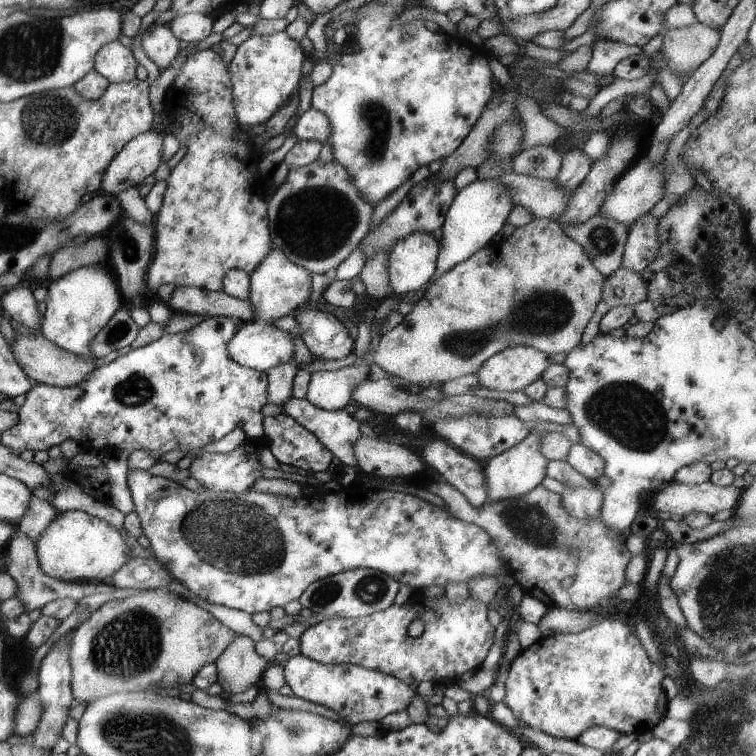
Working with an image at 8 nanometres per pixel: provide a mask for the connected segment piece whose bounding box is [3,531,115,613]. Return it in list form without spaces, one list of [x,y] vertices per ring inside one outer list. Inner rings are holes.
[[[19,531],[12,534],[12,537],[9,542],[5,544],[3,550],[5,550],[8,556],[8,563],[4,567],[4,572],[11,576],[17,585],[14,596],[22,602],[24,608],[23,613],[28,613],[34,608],[40,609],[45,603],[51,602],[55,599],[69,597],[78,601],[85,595],[92,595],[95,593],[108,595],[108,593],[115,589],[114,586],[107,581],[99,581],[98,583],[87,581],[65,582],[47,576],[39,568],[34,542]]]

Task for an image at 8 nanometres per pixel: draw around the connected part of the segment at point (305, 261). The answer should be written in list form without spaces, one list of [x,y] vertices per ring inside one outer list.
[[[317,159],[306,165],[288,165],[286,178],[266,198],[269,240],[291,262],[312,273],[325,273],[337,268],[357,247],[368,231],[374,206],[354,187],[349,173],[335,159],[320,164]]]

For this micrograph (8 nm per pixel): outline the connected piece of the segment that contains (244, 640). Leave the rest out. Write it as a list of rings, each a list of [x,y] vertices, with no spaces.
[[[237,635],[214,660],[218,672],[216,682],[226,696],[253,688],[253,684],[262,678],[268,662],[255,652],[253,646],[249,637]]]

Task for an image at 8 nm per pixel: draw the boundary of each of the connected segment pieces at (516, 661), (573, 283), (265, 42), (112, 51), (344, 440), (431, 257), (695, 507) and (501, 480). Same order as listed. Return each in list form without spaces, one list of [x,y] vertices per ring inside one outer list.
[[[605,618],[578,633],[561,633],[557,636],[541,637],[526,649],[522,649],[520,653],[507,664],[507,672],[506,689],[502,698],[503,704],[508,706],[512,710],[515,718],[522,723],[528,724],[530,727],[538,731],[543,731],[546,735],[558,739],[577,740],[583,731],[595,725],[614,730],[626,739],[638,737],[641,733],[649,733],[655,724],[661,720],[661,717],[665,714],[665,707],[668,701],[667,698],[665,698],[663,688],[661,688],[661,679],[664,677],[665,671],[647,656],[639,639],[631,632],[631,628],[621,619]]]
[[[533,217],[527,224],[514,228],[507,238],[497,242],[487,242],[479,250],[476,250],[469,258],[453,265],[447,272],[441,273],[428,287],[423,297],[414,304],[409,313],[403,316],[394,328],[377,338],[372,357],[375,364],[397,378],[407,380],[411,386],[436,382],[438,384],[455,379],[469,373],[476,373],[481,363],[489,356],[507,348],[508,346],[523,345],[533,347],[544,352],[547,356],[557,352],[568,353],[580,342],[582,332],[585,330],[587,321],[591,318],[596,304],[599,302],[602,291],[604,276],[593,266],[585,251],[574,240],[571,240],[560,227],[556,220],[543,217]]]
[[[287,31],[249,37],[237,46],[228,71],[234,113],[239,124],[251,127],[265,122],[296,91],[305,56],[296,35]]]
[[[111,41],[94,54],[92,68],[109,83],[126,83],[135,79],[137,64],[129,48],[121,45],[119,41]]]
[[[295,396],[291,399],[287,399],[282,404],[282,411],[290,416],[295,422],[298,422],[303,428],[306,428],[311,432],[311,434],[315,435],[315,438],[319,440],[319,442],[331,452],[334,457],[337,457],[343,464],[347,466],[353,467],[355,466],[354,454],[353,454],[353,443],[357,440],[357,437],[360,436],[359,429],[357,428],[360,424],[359,421],[356,421],[350,415],[350,408],[341,408],[334,411],[326,411],[316,406],[313,406],[306,398],[305,399],[297,399]]]
[[[411,231],[388,250],[388,283],[391,294],[419,290],[434,274],[438,240],[425,231]]]
[[[671,479],[651,494],[650,507],[657,512],[669,512],[683,517],[694,512],[707,513],[711,517],[720,510],[733,510],[741,491],[732,483],[718,487],[711,481],[690,485]]]
[[[534,431],[528,433],[521,442],[489,459],[483,468],[487,501],[493,502],[509,497],[518,497],[534,486],[539,485],[541,479],[546,476],[545,467],[548,463],[548,460],[540,451],[540,444],[545,435]]]

